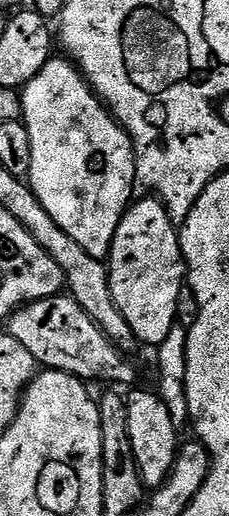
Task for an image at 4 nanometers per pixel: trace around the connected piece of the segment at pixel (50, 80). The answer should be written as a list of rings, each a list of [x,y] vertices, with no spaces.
[[[51,59],[48,61],[43,67],[43,71],[39,71],[39,75],[35,75],[35,79],[31,79],[26,83],[21,93],[23,120],[27,127],[27,135],[31,135],[31,167],[29,168],[27,184],[39,199],[39,203],[43,203],[47,215],[51,215],[51,219],[55,219],[55,223],[59,223],[59,227],[61,227],[71,239],[75,239],[75,243],[79,243],[79,247],[83,247],[83,251],[87,251],[87,255],[91,255],[99,261],[105,261],[113,246],[115,231],[119,231],[119,223],[135,197],[135,194],[133,194],[133,185],[135,189],[135,182],[137,181],[137,154],[133,152],[133,140],[129,138],[124,127],[118,125],[117,122],[113,120],[113,115],[105,108],[104,101],[102,101],[101,98],[93,92],[93,88],[85,82],[85,77],[82,75],[81,70],[68,59],[60,60],[61,61]]]

